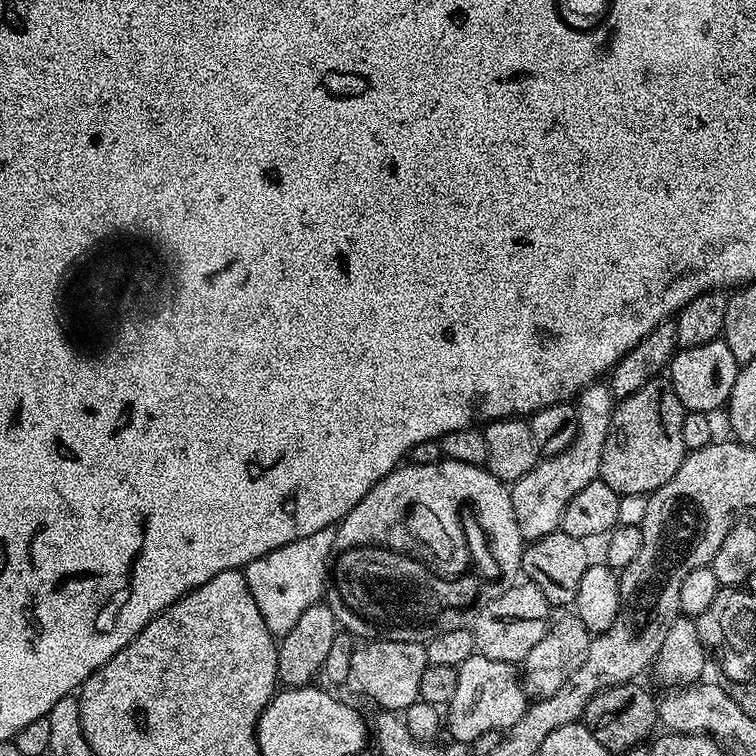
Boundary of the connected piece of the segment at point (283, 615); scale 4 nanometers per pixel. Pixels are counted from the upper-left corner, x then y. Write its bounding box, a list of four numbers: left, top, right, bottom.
[242,527,335,638]

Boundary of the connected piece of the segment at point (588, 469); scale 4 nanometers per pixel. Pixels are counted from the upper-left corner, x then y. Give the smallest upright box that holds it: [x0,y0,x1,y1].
[511,382,614,542]

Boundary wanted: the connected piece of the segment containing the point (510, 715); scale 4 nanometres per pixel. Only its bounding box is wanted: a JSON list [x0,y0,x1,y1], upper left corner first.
[446,654,530,745]

